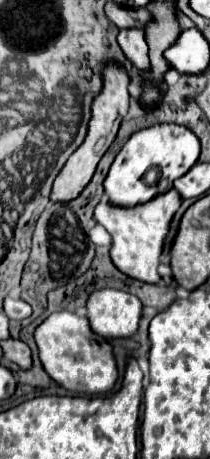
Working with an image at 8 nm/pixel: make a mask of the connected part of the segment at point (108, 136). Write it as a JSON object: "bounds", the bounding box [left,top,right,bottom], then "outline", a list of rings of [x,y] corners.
{"bounds":[51,64,129,202],"outline":[[[105,64],[103,66],[103,92],[99,92],[99,96],[95,96],[95,100],[91,104],[91,120],[89,120],[87,136],[85,136],[83,144],[71,154],[71,158],[67,160],[63,170],[57,174],[55,184],[53,184],[53,194],[51,194],[53,202],[73,200],[75,196],[79,196],[79,192],[85,188],[85,184],[91,180],[101,156],[107,152],[107,148],[115,140],[117,130],[119,130],[123,118],[127,116],[127,110],[129,110],[127,86],[129,86],[129,76],[127,76],[125,68],[119,68],[119,64]]]}

